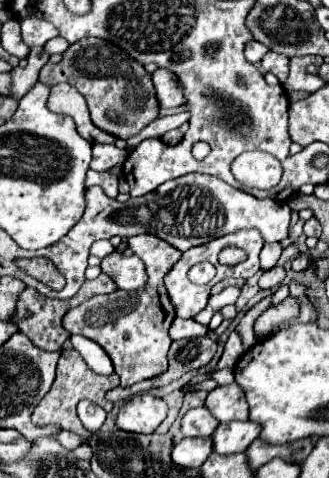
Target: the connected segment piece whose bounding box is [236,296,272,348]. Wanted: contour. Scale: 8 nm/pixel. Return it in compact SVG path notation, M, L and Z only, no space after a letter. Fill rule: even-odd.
M272 296L262 298L254 308L250 308L250 310L244 314L244 318L240 320L240 324L236 326L236 332L240 334L240 338L242 338L242 342L244 342L246 348L250 348L250 346L254 344L254 336L252 336L252 324L254 324L254 320L256 320L270 304L272 304Z

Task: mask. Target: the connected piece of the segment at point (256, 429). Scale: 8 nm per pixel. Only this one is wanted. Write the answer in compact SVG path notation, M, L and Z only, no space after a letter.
M230 422L230 424L220 424L216 432L212 434L214 442L214 452L220 456L228 454L238 454L248 448L252 440L260 434L260 426L254 422Z

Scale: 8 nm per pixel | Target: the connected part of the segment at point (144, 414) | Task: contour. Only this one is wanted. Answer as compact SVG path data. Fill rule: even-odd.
M136 394L120 408L116 424L120 430L150 434L166 418L166 412L168 406L162 398L152 394Z

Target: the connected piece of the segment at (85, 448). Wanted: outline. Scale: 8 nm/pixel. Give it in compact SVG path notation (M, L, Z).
M68 350L68 352L62 352L60 360L58 360L58 370L56 370L56 380L50 388L50 392L38 402L38 406L34 408L32 412L32 422L37 426L45 426L48 424L58 424L63 430L72 431L73 433L81 436L84 442L79 448L74 449L72 452L75 458L80 460L89 461L93 456L92 448L87 444L91 437L91 433L87 430L80 430L84 426L80 426L80 420L76 413L76 407L78 402L82 399L88 399L93 404L102 407L106 412L110 412L113 409L113 403L105 399L106 392L110 388L116 388L120 386L120 378L116 374L112 376L98 376L94 374L86 362L82 360L82 356L74 350Z

